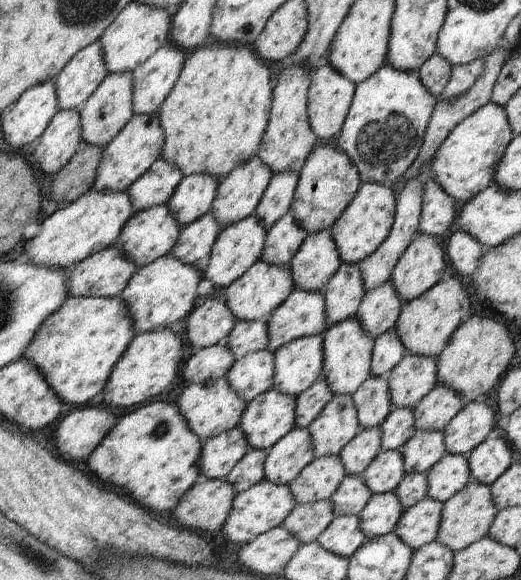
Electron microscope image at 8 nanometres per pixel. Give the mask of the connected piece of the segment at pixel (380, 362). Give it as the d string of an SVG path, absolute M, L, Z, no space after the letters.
M395 328L379 335L373 341L371 353L371 375L374 377L385 377L392 371L409 351L400 341Z

